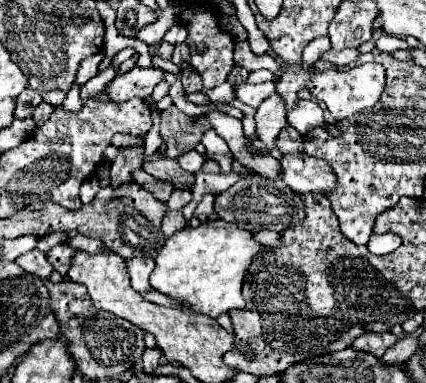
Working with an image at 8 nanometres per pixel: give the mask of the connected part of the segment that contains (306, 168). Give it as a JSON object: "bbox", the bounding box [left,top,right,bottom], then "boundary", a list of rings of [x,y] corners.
{"bbox":[280,153,336,195],"boundary":[[[306,153],[300,155],[282,155],[280,159],[282,181],[298,195],[318,191],[328,193],[336,187],[336,175],[332,167],[318,157],[310,157]]]}

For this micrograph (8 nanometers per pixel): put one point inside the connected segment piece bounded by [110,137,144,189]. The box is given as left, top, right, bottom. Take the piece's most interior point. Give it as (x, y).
(129, 158)

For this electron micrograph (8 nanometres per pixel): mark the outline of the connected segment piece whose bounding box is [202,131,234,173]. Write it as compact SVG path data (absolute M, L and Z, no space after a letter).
M208 131L204 137L202 137L202 145L206 147L208 151L208 157L214 159L218 165L220 165L220 171L222 173L230 173L232 171L232 153L226 145L226 141L216 135L216 131Z

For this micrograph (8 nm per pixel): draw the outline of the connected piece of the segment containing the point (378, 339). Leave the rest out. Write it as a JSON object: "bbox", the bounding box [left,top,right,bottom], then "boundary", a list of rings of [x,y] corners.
{"bbox":[352,333,396,357],"boundary":[[[368,333],[368,335],[360,335],[358,339],[352,341],[352,349],[354,351],[366,351],[372,353],[376,357],[382,357],[384,351],[396,343],[396,335],[388,333],[388,335],[378,335],[378,333]]]}

